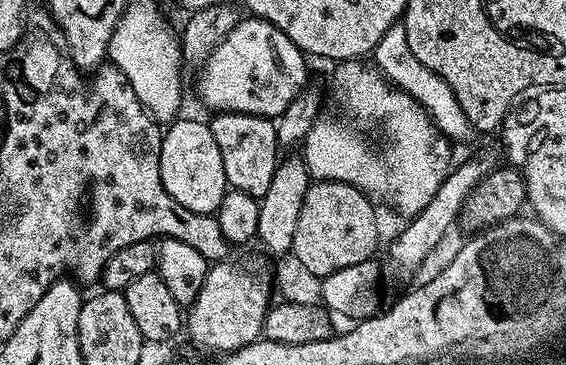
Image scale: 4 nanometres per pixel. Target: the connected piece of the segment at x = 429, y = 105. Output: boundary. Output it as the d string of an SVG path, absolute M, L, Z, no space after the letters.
M398 21L391 25L380 38L379 45L372 52L372 60L377 70L389 80L393 86L397 86L401 91L416 100L418 104L431 116L433 124L440 129L441 134L452 142L469 141L475 137L473 126L467 119L466 113L459 106L459 101L455 99L455 93L451 87L437 73L432 73L425 65L412 53L407 42L407 33L404 22Z

